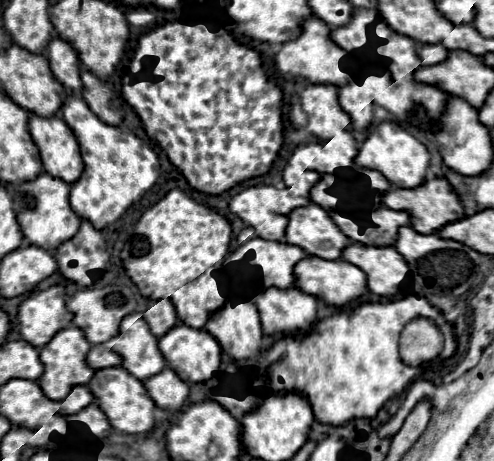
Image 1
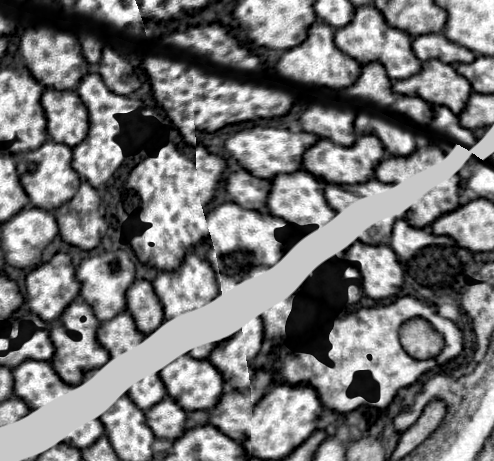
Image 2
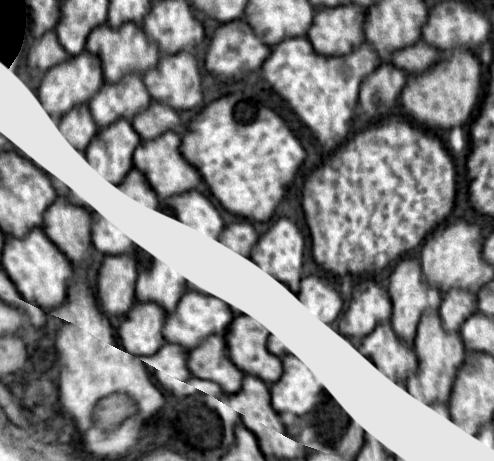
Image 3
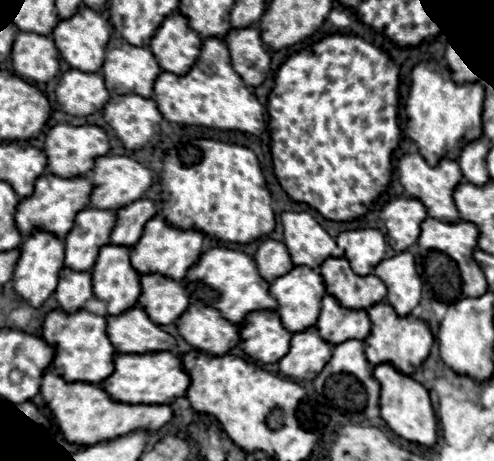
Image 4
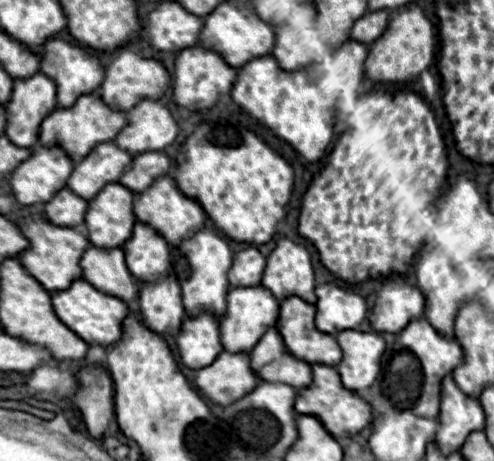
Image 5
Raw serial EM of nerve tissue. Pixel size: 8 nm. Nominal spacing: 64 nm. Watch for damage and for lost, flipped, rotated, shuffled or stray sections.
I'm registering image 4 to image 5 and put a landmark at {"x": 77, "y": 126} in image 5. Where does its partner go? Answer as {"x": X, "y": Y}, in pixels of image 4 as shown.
{"x": 49, "y": 208}

